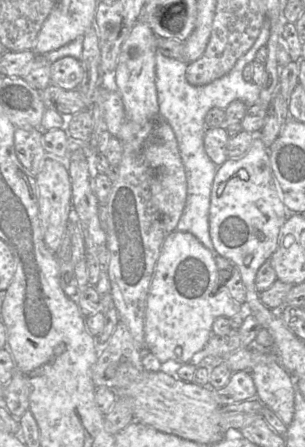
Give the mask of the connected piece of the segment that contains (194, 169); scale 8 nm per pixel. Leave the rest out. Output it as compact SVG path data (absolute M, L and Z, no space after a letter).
M265 18L259 36L253 46L237 60L234 67L221 78L213 82L194 86L188 83L185 74L188 63L173 59L156 52L156 90L159 105L159 117L172 127L178 143L180 156L187 178L187 199L183 213L178 221L176 230L192 233L208 248L214 256L218 255L210 238L209 211L211 191L217 167L207 155L204 148L204 134L207 130L205 116L214 107L226 109L234 100L240 100L247 107L259 101L261 86L243 79L244 67L255 59L260 47L266 46L270 34L270 23Z

